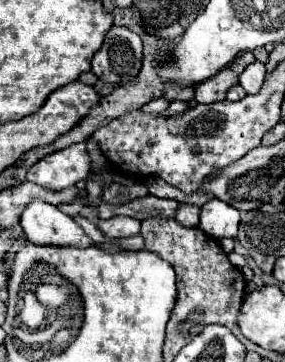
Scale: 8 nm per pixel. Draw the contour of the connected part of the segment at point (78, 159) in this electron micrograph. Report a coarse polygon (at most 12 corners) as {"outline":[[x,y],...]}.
{"outline":[[75,143],[37,161],[27,181],[59,191],[87,179],[91,159]]}

